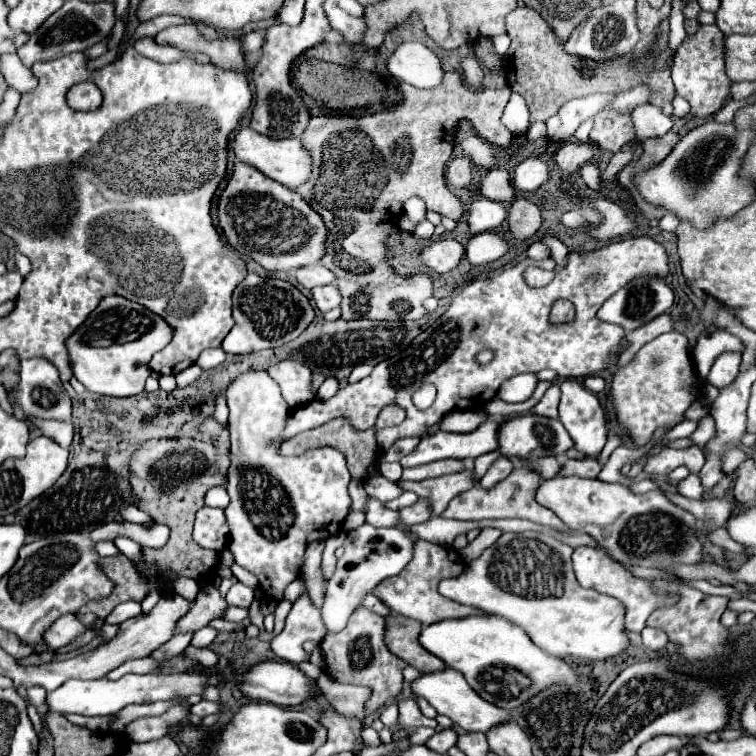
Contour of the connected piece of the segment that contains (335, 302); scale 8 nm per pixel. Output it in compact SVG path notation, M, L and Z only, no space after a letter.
M335 285L313 287L313 289L311 289L311 295L313 295L313 301L315 301L315 305L317 305L317 309L319 309L321 313L339 307L339 301L341 301L341 295L339 295L339 291L337 291Z

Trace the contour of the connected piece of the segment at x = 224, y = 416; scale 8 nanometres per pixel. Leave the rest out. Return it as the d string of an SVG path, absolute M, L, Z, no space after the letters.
M219 393L219 395L217 395L217 399L215 403L214 417L218 422L224 424L227 423L228 421L228 414L229 411L226 404L225 394Z

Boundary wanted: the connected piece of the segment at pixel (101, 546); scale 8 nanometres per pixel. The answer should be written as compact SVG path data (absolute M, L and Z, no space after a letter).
M99 541L99 543L95 543L95 549L97 549L97 553L101 557L115 557L115 555L119 555L119 549L113 545L113 541Z

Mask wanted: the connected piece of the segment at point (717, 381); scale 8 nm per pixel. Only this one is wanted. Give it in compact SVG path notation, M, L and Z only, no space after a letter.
M723 353L713 363L713 367L711 367L709 375L707 375L707 381L711 385L715 385L717 389L727 387L729 383L735 381L735 377L739 373L739 363L741 363L741 355L739 353Z

